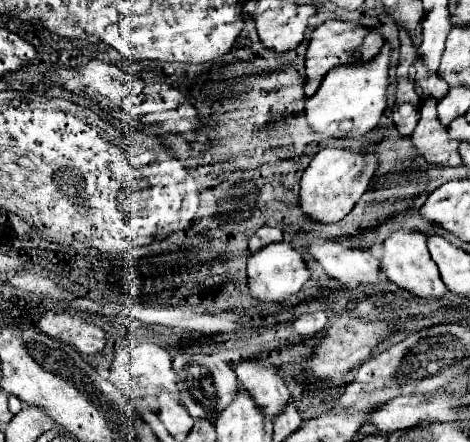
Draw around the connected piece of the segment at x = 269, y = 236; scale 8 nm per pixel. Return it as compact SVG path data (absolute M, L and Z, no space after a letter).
M260 227L252 237L250 237L250 251L258 251L262 247L266 247L268 243L274 241L282 241L282 231L276 227Z

